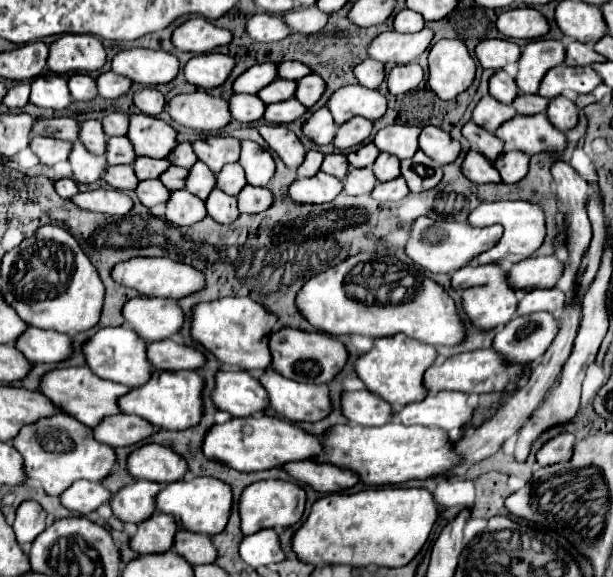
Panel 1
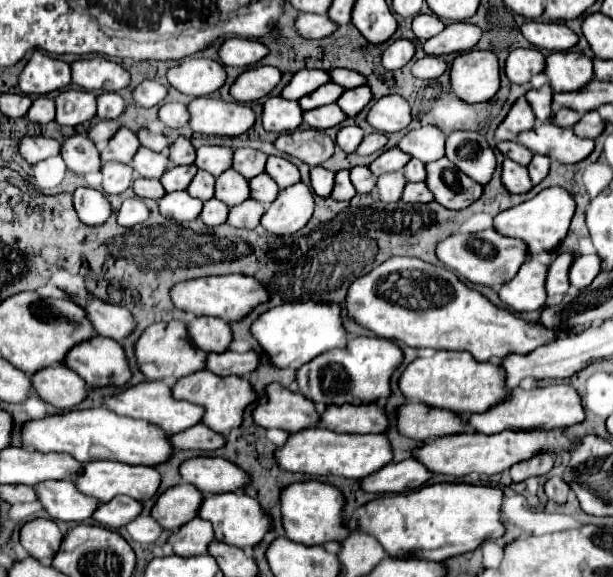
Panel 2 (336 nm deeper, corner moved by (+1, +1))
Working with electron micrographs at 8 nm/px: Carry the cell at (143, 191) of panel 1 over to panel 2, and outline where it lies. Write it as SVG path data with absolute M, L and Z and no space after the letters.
M177 191L177 193L165 193L159 201L159 213L167 219L175 221L191 221L199 215L201 211L201 201L193 199L187 191Z

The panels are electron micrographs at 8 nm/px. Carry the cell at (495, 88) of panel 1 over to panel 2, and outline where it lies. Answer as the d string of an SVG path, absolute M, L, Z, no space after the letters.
M543 85L541 89L529 89L525 99L529 101L533 113L537 119L549 119L551 117L551 87Z

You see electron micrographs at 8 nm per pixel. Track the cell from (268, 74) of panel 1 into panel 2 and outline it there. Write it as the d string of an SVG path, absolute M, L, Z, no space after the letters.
M301 69L283 87L281 97L297 101L303 95L309 95L311 91L315 91L317 87L321 87L325 83L329 83L329 73L327 71L321 71L321 69Z

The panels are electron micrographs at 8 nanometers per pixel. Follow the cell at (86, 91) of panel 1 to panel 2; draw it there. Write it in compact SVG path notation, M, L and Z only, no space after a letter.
M101 93L97 95L97 117L99 119L117 119L125 111L125 101L119 93Z

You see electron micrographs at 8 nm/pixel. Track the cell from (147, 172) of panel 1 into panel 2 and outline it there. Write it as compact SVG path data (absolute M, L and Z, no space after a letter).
M181 165L181 167L169 167L163 177L161 177L161 185L165 191L179 191L179 189L187 189L187 185L191 183L191 179L195 177L197 167L195 165Z

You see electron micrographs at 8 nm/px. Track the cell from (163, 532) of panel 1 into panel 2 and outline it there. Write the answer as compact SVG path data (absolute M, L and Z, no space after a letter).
M195 517L187 525L181 525L177 531L173 531L171 537L167 539L167 545L171 545L175 555L191 557L207 553L207 545L211 541L213 541L213 529L209 521Z

